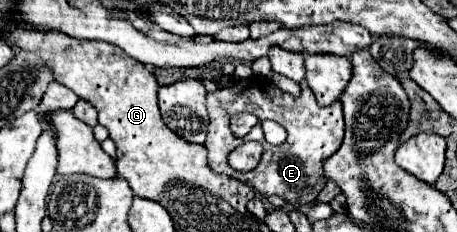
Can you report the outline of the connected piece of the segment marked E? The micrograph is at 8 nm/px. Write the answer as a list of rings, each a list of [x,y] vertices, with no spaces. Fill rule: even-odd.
[[[251,76],[251,78],[237,82],[235,86],[219,88],[219,90],[207,94],[209,132],[207,132],[207,142],[205,142],[211,170],[223,172],[223,174],[251,186],[253,190],[257,190],[263,196],[277,194],[279,198],[287,200],[295,208],[313,204],[317,200],[319,192],[327,184],[327,178],[323,174],[323,162],[331,154],[335,154],[343,142],[343,110],[341,110],[341,104],[335,102],[335,106],[323,108],[315,102],[315,96],[311,94],[311,88],[307,86],[305,80],[299,82],[299,86],[301,86],[301,96],[291,96],[291,94],[279,90],[269,78]],[[237,112],[251,112],[251,114],[257,114],[257,118],[259,118],[257,126],[243,140],[233,138],[233,134],[229,130],[229,118]],[[263,120],[279,122],[289,134],[287,142],[281,146],[267,144],[263,130],[261,130]],[[247,140],[261,142],[265,150],[263,150],[263,158],[261,158],[259,166],[255,170],[243,174],[243,172],[235,172],[227,164],[227,156],[231,150],[235,150],[239,144],[243,144]]]

